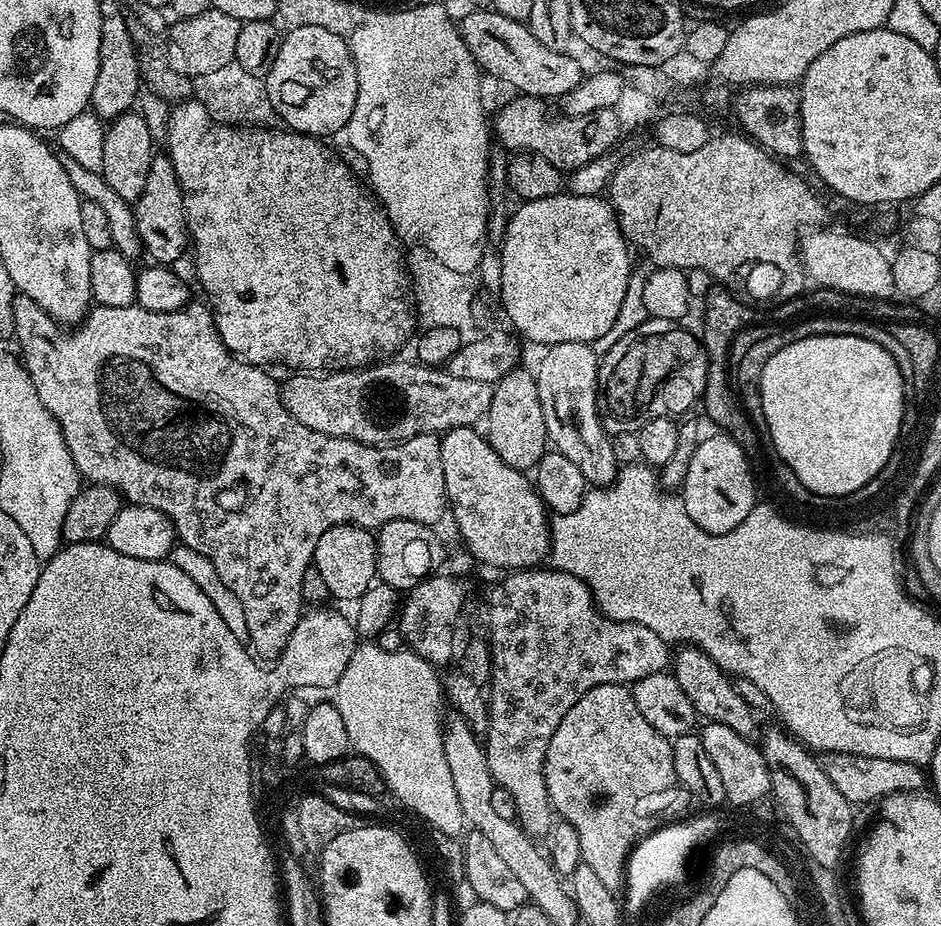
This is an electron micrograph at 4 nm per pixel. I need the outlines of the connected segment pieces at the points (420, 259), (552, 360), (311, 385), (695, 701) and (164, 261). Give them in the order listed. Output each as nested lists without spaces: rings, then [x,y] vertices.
[[[413,243],[409,248],[411,249],[407,249],[405,253],[405,269],[409,275],[410,294],[417,325],[421,329],[450,326],[458,330],[461,343],[468,345],[485,336],[483,329],[476,328],[476,320],[472,314],[474,298],[482,284],[482,272],[479,269],[452,270],[435,259],[424,244]]]
[[[578,342],[554,344],[545,352],[548,353],[541,358],[540,369],[535,369],[534,375],[551,447],[575,462],[590,486],[606,488],[616,481],[618,465],[612,436],[600,421],[600,405],[596,399],[598,358],[591,344]]]
[[[390,360],[361,369],[343,369],[325,374],[293,373],[289,375],[292,377],[288,381],[281,383],[280,401],[292,417],[312,430],[318,430],[327,436],[346,437],[362,444],[377,446],[408,440],[420,433],[439,435],[450,429],[473,427],[486,416],[491,404],[493,385],[457,378],[444,368],[431,368],[413,361],[398,361]]]
[[[680,646],[677,649],[677,652],[675,649],[674,659],[670,664],[670,672],[675,676],[678,686],[682,686],[682,694],[690,698],[697,717],[714,724],[730,726],[734,734],[742,734],[742,738],[752,740],[758,732],[758,729],[756,730],[757,713],[746,702],[746,698],[742,698],[742,694],[736,692],[736,685],[730,679],[729,673],[723,672],[698,647]]]
[[[166,154],[153,155],[149,173],[146,177],[146,188],[142,196],[134,203],[136,228],[141,246],[146,256],[160,266],[171,266],[190,248],[188,215],[184,209],[184,195],[178,182],[178,174],[172,165],[172,159]]]

